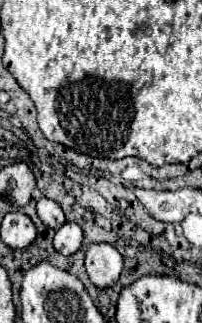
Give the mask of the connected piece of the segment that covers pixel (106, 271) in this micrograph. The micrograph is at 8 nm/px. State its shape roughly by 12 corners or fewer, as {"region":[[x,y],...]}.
{"region":[[109,243],[85,251],[85,269],[95,287],[119,281],[123,257]]}

